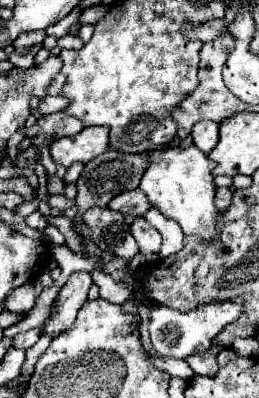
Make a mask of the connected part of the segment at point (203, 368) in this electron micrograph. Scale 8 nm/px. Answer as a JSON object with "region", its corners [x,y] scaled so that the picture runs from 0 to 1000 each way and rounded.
{"region":[[[830,864],[815,879],[792,879],[784,889],[745,889],[745,894],[722,894],[714,910],[745,925],[753,940],[768,945],[830,945],[838,940],[838,889],[853,884],[861,869]]]}

